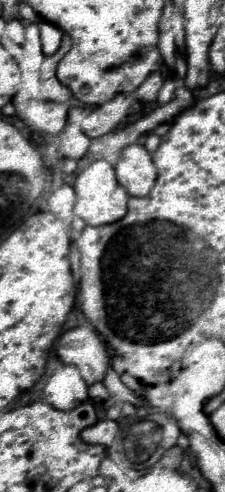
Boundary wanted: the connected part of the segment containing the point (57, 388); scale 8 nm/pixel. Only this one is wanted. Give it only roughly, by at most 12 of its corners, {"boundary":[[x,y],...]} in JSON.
{"boundary":[[72,364],[46,382],[42,398],[56,410],[88,400],[88,384]]}

